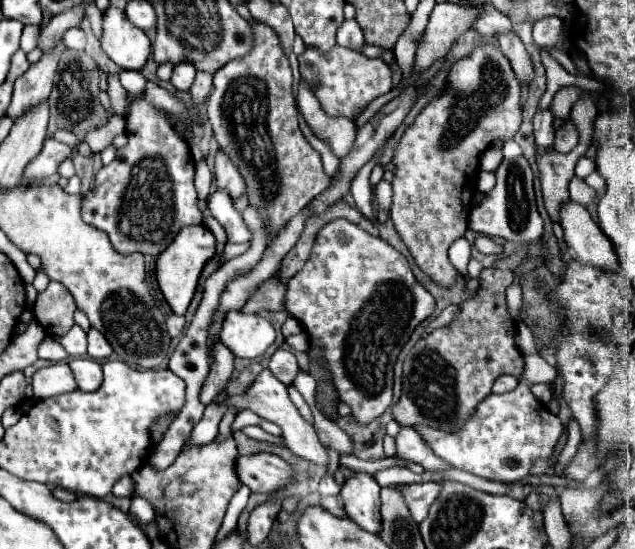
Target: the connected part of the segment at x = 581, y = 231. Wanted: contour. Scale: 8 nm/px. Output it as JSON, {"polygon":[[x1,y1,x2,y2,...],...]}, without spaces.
{"polygon":[[573,200,561,204,559,222,565,232,563,236,565,242,577,254,577,258,581,258,583,264,593,264,609,270,619,266,617,252,613,252,613,244,601,232,601,228,591,220,585,206]]}

